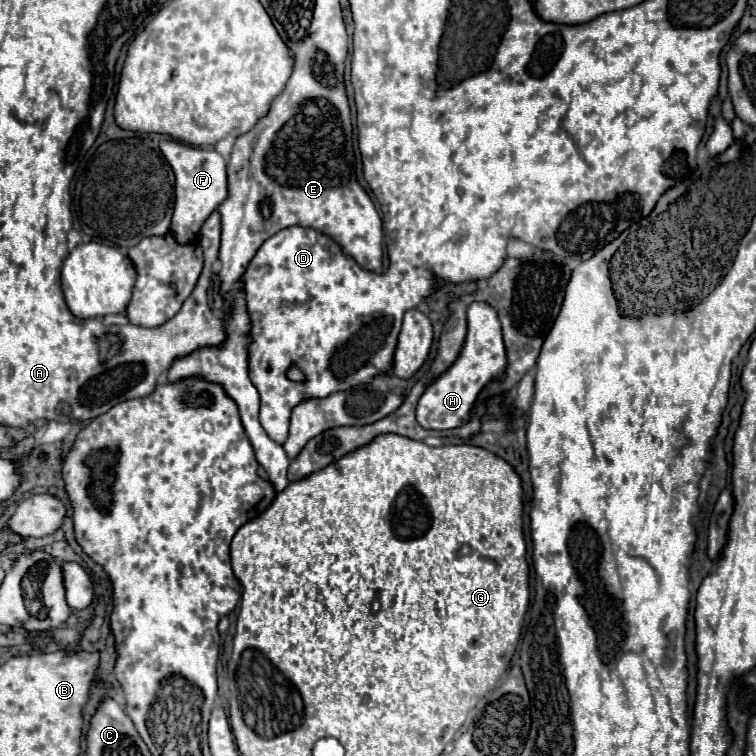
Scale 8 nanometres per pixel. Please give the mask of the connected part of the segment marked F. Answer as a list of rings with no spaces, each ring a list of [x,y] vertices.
[[[162,141],[160,149],[176,175],[176,185],[174,185],[176,201],[174,201],[170,231],[178,243],[196,241],[196,235],[206,217],[228,197],[226,161],[212,147],[190,147],[178,141]]]

